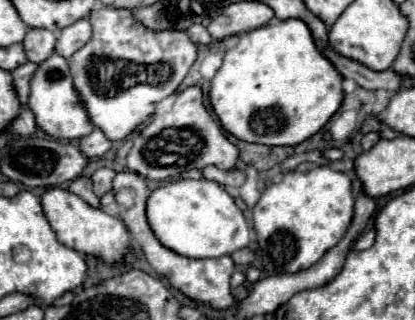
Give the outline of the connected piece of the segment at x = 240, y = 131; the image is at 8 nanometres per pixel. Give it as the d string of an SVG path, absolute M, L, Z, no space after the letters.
M287 19L275 25L265 25L243 33L239 43L223 57L221 69L211 79L209 103L217 113L225 131L247 143L261 145L297 145L315 135L339 109L343 101L343 77L339 71L317 51L309 27L301 19Z

